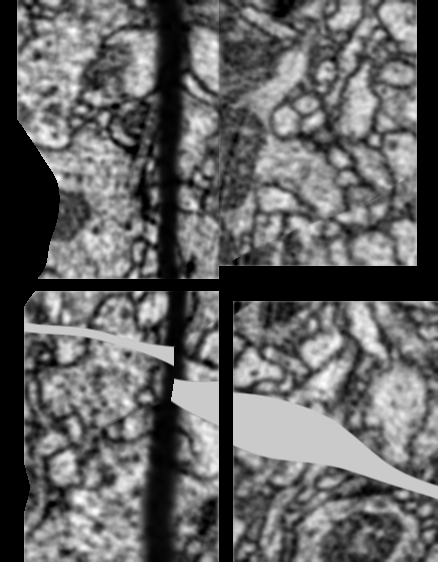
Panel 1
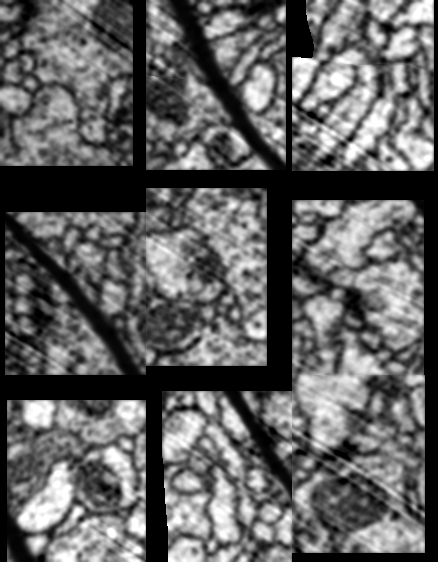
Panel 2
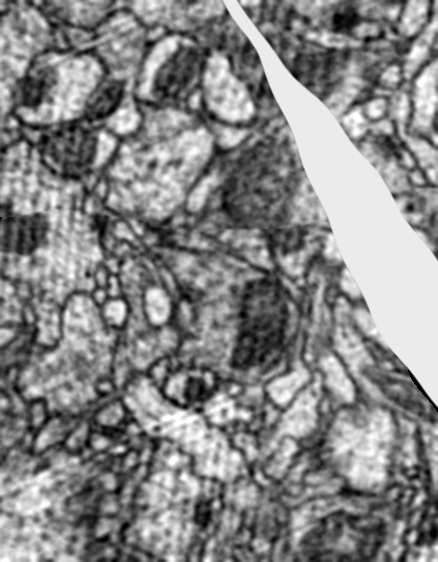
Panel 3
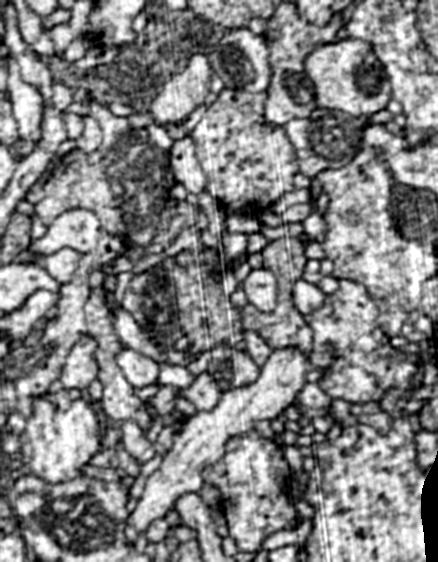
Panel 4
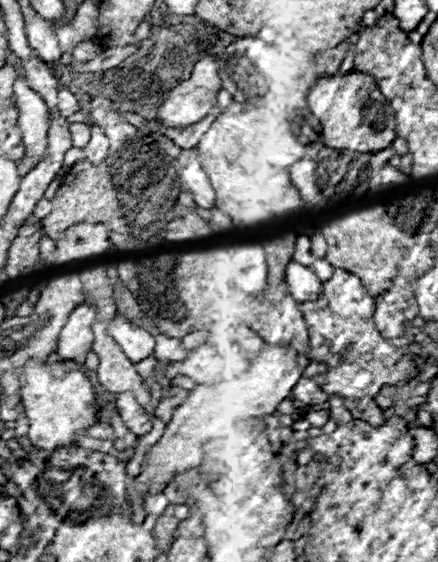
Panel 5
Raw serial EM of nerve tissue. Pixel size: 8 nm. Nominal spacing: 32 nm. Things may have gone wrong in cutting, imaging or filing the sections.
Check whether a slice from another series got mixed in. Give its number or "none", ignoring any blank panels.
none

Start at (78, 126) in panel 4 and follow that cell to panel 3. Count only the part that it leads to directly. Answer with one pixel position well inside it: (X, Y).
(376, 108)

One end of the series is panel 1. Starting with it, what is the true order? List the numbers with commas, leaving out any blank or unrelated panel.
1, 2, 3, 5, 4

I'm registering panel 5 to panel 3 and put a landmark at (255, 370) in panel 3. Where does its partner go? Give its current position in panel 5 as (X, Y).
(165, 324)

